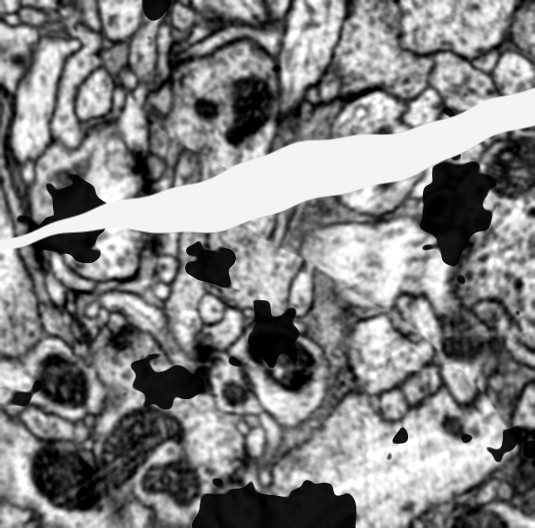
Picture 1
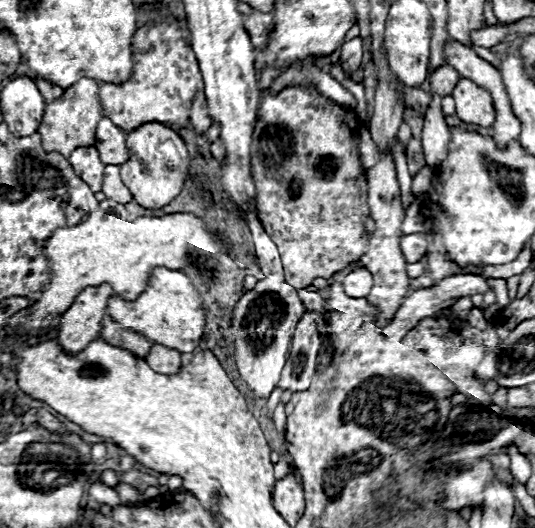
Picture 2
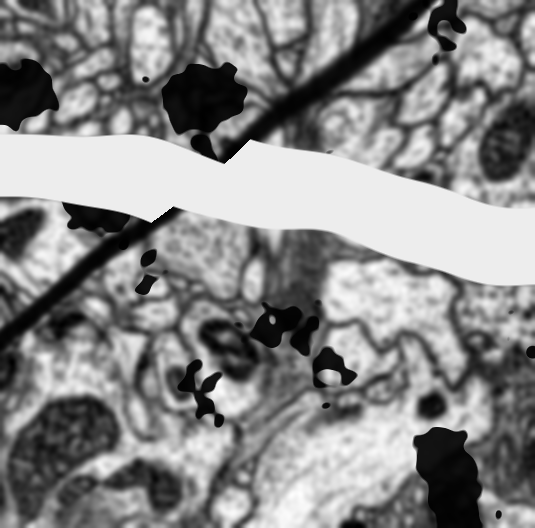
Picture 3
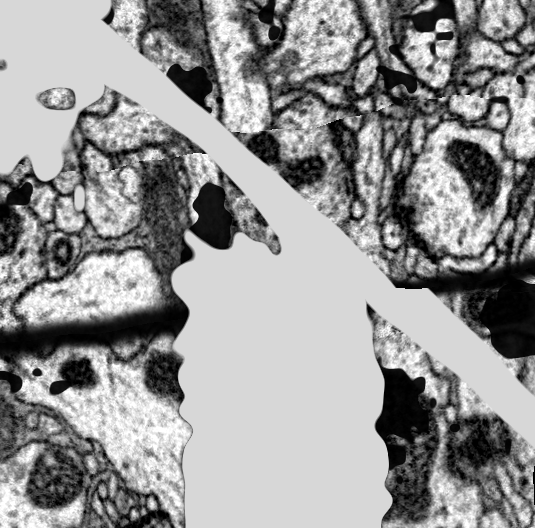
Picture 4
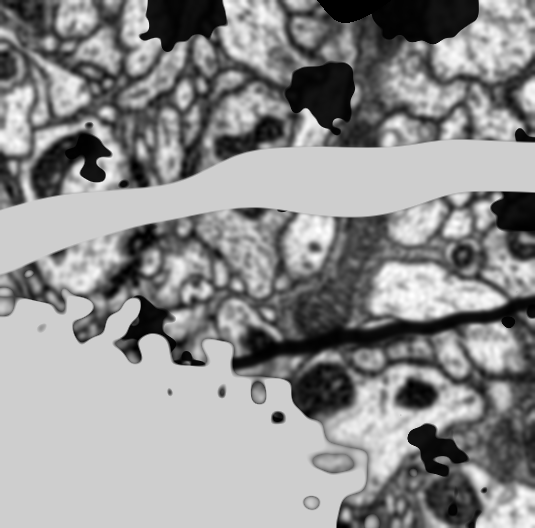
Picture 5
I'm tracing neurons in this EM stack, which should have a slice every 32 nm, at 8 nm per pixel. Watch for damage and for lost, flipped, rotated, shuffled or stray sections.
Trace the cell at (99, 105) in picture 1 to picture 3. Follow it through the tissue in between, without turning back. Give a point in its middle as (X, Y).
(76, 102)

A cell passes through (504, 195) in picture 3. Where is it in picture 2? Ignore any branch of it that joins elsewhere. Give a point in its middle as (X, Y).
(14, 200)

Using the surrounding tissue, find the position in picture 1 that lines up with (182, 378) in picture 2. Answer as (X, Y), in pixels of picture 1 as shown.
(379, 421)

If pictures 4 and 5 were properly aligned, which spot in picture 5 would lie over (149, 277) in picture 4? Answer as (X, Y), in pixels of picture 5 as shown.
(374, 277)

